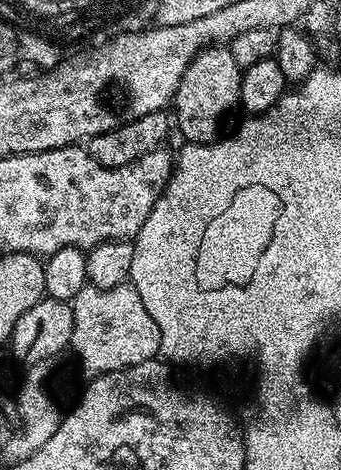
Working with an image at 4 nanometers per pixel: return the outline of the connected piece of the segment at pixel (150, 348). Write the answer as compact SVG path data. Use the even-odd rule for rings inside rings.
M88 283L74 296L71 309L73 328L69 348L78 356L87 378L124 371L124 367L136 367L136 363L148 363L162 352L160 327L148 315L148 307L144 307L144 299L140 299L140 291L134 285L101 289Z

